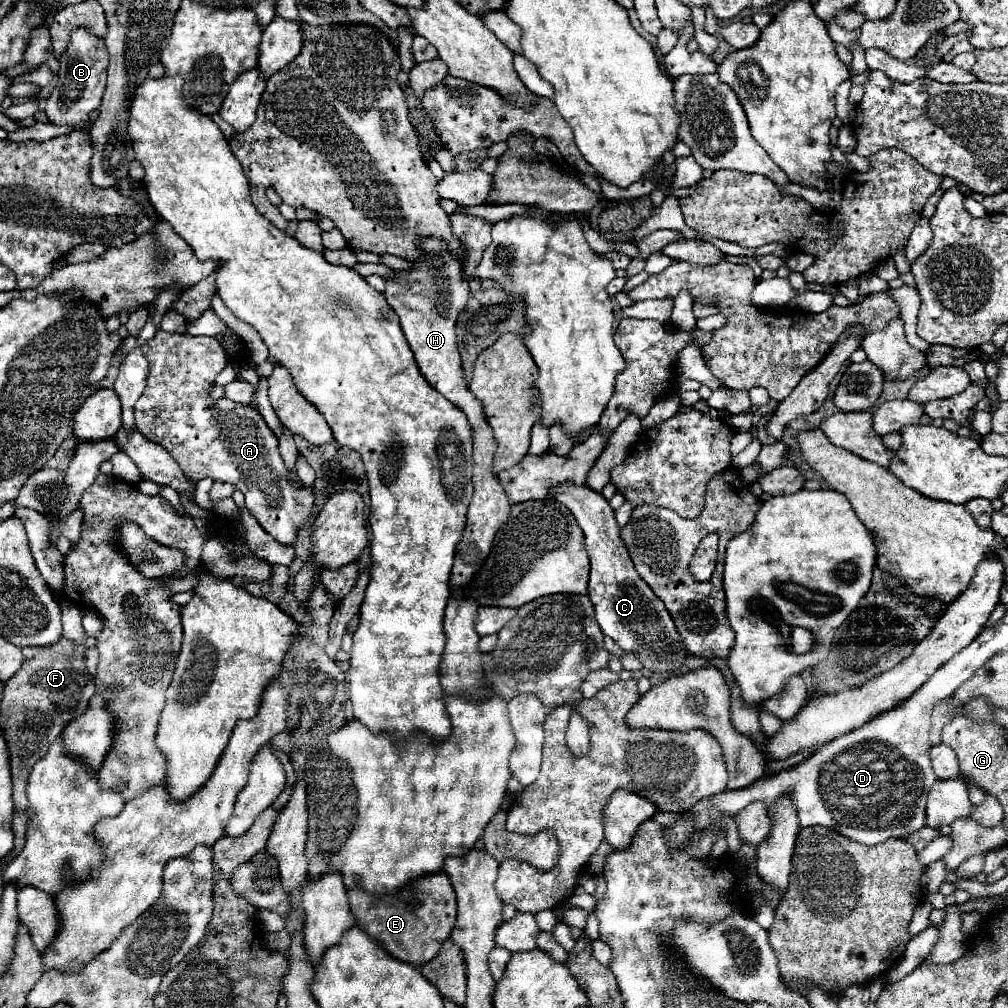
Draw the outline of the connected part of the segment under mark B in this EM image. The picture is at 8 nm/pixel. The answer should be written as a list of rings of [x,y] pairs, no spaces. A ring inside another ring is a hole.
[[[76,29],[70,35],[68,51],[60,59],[58,83],[46,101],[46,115],[52,125],[70,125],[76,131],[86,131],[92,127],[90,115],[94,109],[100,109],[104,89],[106,89],[106,65],[108,51],[102,39],[94,37],[84,29]]]

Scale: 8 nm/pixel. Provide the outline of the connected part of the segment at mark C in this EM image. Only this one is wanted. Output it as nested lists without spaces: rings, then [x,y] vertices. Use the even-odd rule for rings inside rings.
[[[562,483],[554,489],[554,497],[566,505],[576,517],[580,529],[586,537],[586,551],[590,555],[590,585],[588,595],[596,607],[596,621],[604,635],[612,637],[624,651],[636,653],[642,665],[650,671],[674,671],[684,659],[686,651],[676,633],[674,621],[668,615],[664,603],[652,593],[646,581],[640,581],[626,545],[620,537],[620,527],[614,519],[614,511],[608,501],[588,489],[586,485]]]

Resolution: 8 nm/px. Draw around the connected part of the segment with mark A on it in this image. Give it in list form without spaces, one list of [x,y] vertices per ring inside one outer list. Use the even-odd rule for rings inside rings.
[[[156,331],[154,339],[146,341],[142,353],[150,365],[148,383],[140,399],[136,401],[136,427],[150,441],[162,445],[180,465],[182,473],[188,481],[200,481],[204,477],[220,479],[232,483],[246,497],[246,507],[254,515],[254,519],[270,533],[276,541],[284,545],[296,543],[296,531],[308,521],[310,509],[314,503],[312,487],[304,487],[290,479],[290,471],[284,465],[284,459],[278,451],[278,439],[262,419],[262,415],[250,405],[236,405],[228,399],[210,399],[210,389],[214,385],[216,375],[228,363],[226,351],[218,339],[212,337],[194,337],[188,333],[166,333]]]

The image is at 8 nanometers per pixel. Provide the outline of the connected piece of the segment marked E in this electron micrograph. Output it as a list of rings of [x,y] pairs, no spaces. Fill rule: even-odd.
[[[442,871],[418,877],[396,893],[384,895],[368,893],[354,885],[348,889],[348,899],[358,927],[380,941],[392,957],[412,965],[424,965],[436,957],[456,921],[456,895],[448,875]]]

